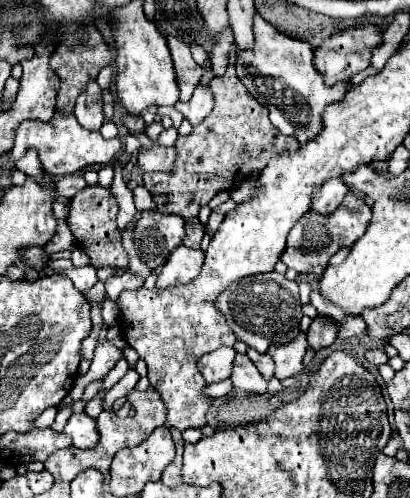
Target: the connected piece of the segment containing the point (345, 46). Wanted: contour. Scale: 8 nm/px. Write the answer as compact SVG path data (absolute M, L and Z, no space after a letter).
M361 21L353 27L347 27L335 35L331 35L327 41L323 41L315 49L315 69L325 77L325 85L335 85L335 81L347 81L353 75L357 75L359 71L369 67L371 53L381 41L383 41L383 29L369 21Z

